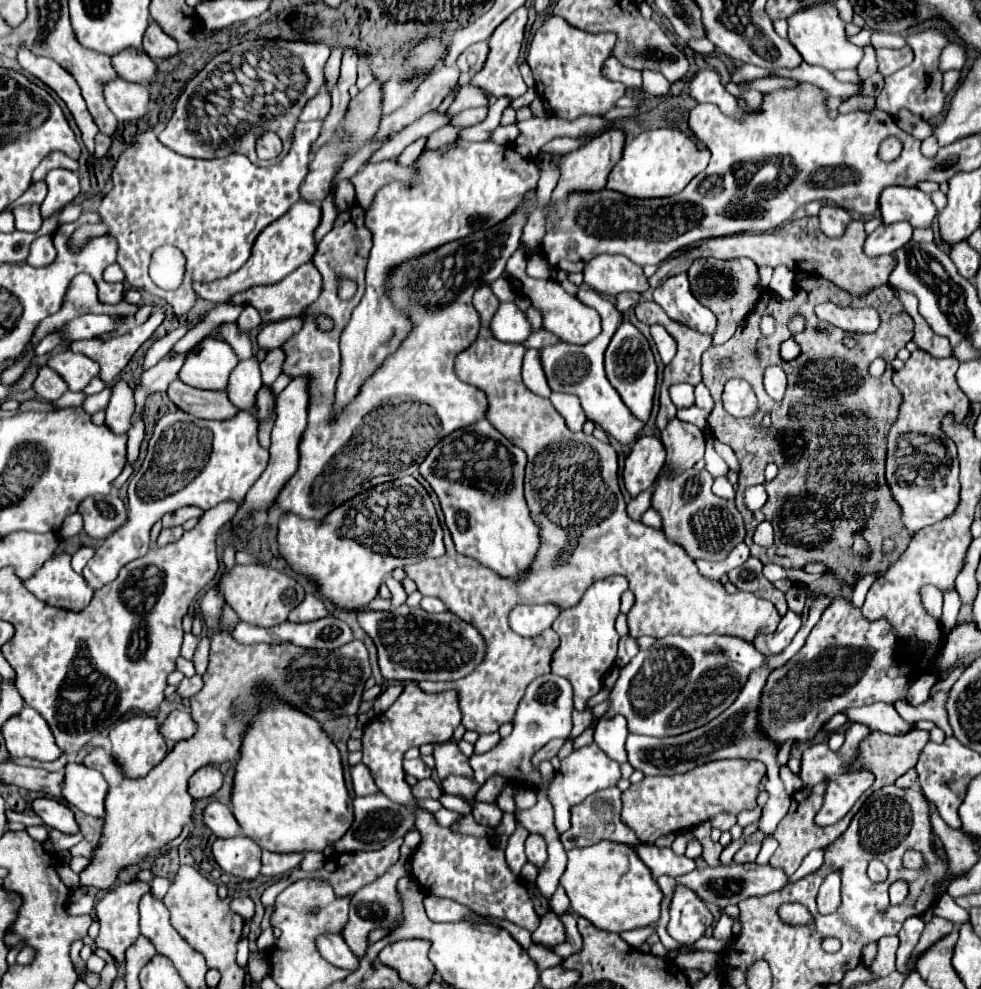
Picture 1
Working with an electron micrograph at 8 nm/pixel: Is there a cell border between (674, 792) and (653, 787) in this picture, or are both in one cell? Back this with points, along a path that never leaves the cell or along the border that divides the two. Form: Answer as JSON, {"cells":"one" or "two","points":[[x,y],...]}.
{"cells":"one","points":[[663,790]]}

